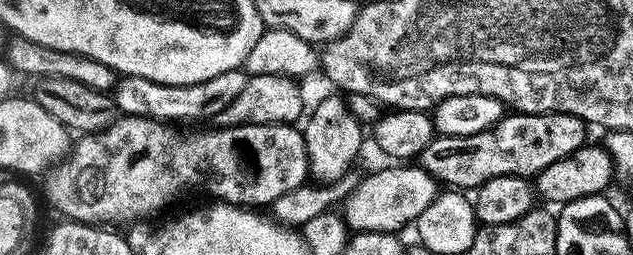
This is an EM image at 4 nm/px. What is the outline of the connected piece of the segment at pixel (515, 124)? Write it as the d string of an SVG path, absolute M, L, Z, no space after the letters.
M513 111L502 117L492 129L479 131L479 135L434 136L420 153L419 164L444 186L457 191L473 191L487 183L487 179L495 179L495 175L536 178L543 167L551 167L555 159L563 159L586 144L585 132L585 122L566 113Z

